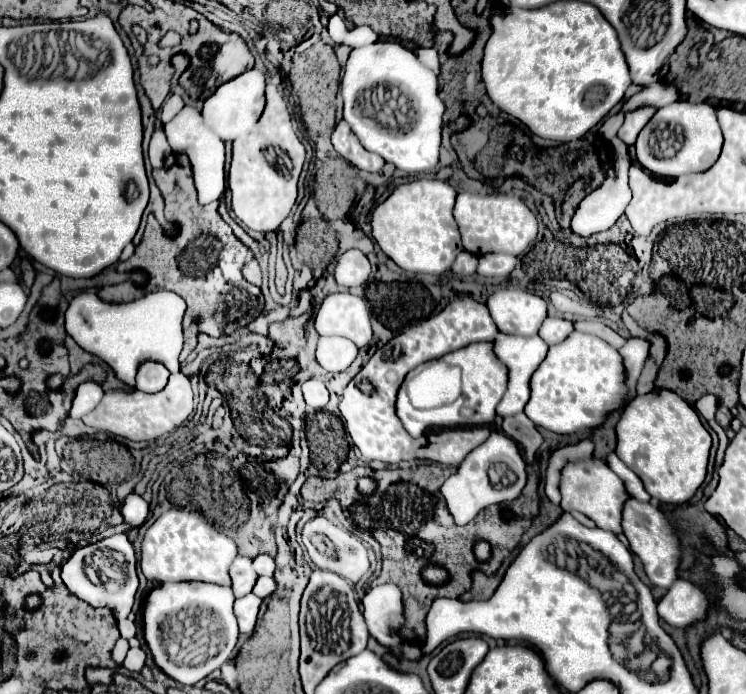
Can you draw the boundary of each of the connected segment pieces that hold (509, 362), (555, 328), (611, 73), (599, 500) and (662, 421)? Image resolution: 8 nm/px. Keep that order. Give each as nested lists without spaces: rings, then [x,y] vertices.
[[[498,333],[494,339],[494,351],[500,357],[502,363],[506,363],[508,371],[510,371],[510,381],[508,381],[508,391],[504,393],[502,401],[496,407],[496,413],[502,417],[508,415],[516,415],[520,411],[524,411],[528,397],[530,397],[530,377],[534,375],[534,371],[538,369],[538,365],[544,361],[546,353],[548,353],[548,345],[538,337],[514,337],[514,335],[504,335]]]
[[[546,319],[540,327],[540,337],[548,343],[548,345],[556,345],[562,343],[562,339],[566,339],[570,333],[574,333],[574,323],[568,319]]]
[[[558,1],[540,9],[510,9],[510,13],[492,17],[492,35],[482,59],[482,81],[492,103],[526,123],[534,135],[568,143],[584,137],[622,101],[630,75],[616,29],[600,9],[584,1]]]
[[[590,459],[582,463],[568,463],[562,471],[562,509],[564,511],[580,511],[586,517],[590,517],[598,527],[610,529],[614,533],[620,533],[620,513],[622,505],[628,499],[628,493],[624,489],[624,483],[618,479],[618,475],[602,461]]]
[[[656,389],[648,395],[634,397],[628,403],[628,407],[622,411],[622,417],[616,425],[616,435],[618,435],[616,455],[642,479],[644,489],[652,497],[664,503],[682,503],[682,501],[688,501],[696,493],[696,489],[704,483],[712,439],[710,439],[710,433],[700,423],[700,417],[696,415],[696,411],[674,391]]]

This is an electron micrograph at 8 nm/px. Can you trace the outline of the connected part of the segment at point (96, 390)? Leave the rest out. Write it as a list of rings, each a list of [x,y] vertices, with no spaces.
[[[88,381],[88,383],[82,383],[76,391],[76,397],[74,397],[74,403],[72,403],[72,409],[70,409],[70,417],[84,417],[86,413],[90,413],[102,399],[104,391],[100,385]]]

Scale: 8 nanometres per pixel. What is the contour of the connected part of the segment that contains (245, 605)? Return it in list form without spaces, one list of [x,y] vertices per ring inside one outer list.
[[[250,593],[250,595],[242,597],[242,599],[236,599],[234,615],[238,619],[238,627],[240,627],[242,635],[252,635],[252,631],[256,627],[260,605],[262,605],[262,599],[258,595],[254,595],[254,593]]]

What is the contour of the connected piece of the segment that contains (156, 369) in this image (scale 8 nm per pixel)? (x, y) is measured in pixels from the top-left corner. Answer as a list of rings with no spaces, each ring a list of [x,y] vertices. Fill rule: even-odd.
[[[146,361],[138,369],[136,389],[144,391],[144,393],[158,393],[158,391],[164,389],[168,377],[170,377],[170,371],[162,363]]]

